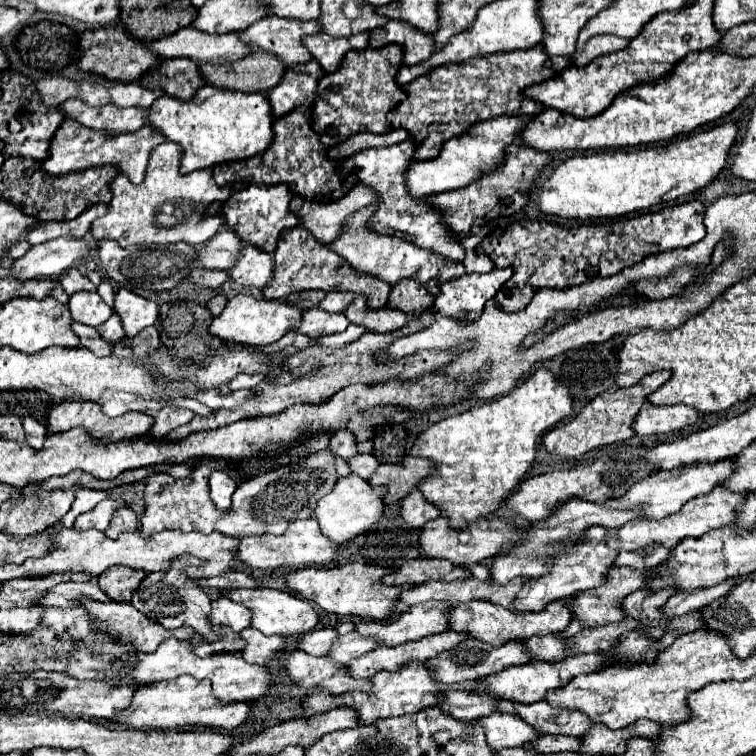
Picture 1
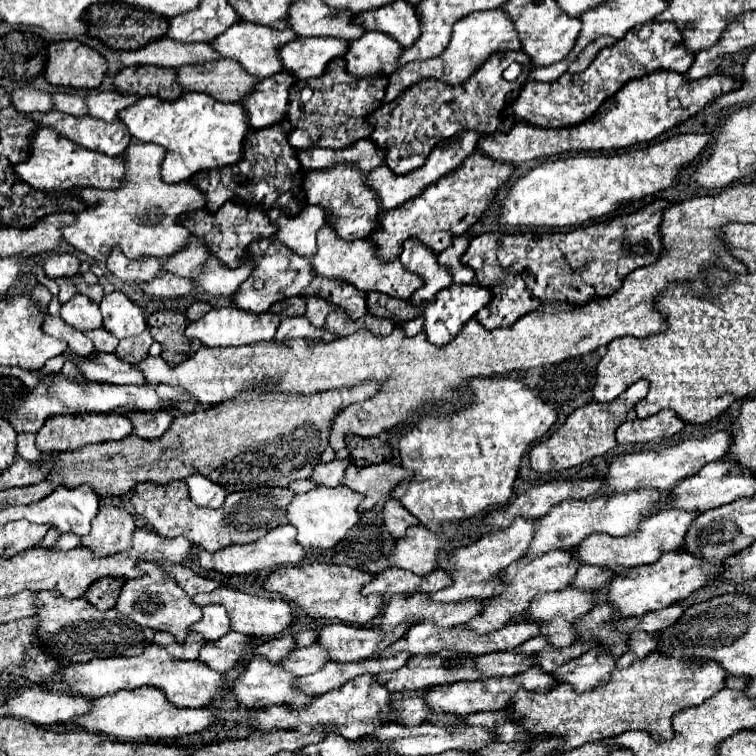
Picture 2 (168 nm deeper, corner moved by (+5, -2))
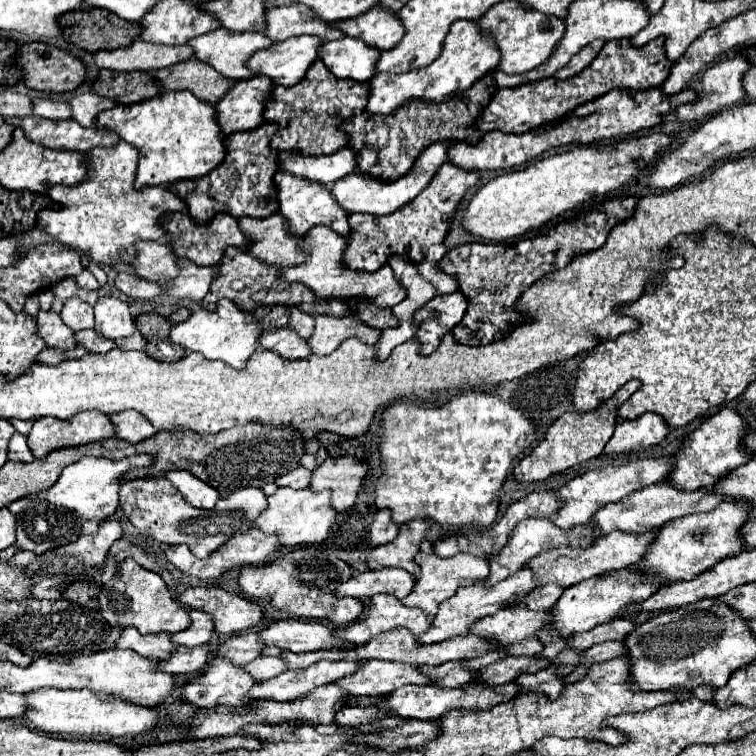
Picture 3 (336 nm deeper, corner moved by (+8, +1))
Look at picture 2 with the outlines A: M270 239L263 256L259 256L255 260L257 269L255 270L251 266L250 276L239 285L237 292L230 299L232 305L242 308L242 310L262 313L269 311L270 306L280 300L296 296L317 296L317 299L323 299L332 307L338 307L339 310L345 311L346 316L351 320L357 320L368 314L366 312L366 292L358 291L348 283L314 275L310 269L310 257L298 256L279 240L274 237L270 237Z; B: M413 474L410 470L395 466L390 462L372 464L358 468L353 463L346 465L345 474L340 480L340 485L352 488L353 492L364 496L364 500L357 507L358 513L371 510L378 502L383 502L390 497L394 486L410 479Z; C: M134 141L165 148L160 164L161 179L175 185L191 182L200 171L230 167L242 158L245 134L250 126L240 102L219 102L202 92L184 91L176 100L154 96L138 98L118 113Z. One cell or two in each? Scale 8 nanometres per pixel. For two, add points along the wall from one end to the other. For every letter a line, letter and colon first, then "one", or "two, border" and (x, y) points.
A: one
B: one
C: one

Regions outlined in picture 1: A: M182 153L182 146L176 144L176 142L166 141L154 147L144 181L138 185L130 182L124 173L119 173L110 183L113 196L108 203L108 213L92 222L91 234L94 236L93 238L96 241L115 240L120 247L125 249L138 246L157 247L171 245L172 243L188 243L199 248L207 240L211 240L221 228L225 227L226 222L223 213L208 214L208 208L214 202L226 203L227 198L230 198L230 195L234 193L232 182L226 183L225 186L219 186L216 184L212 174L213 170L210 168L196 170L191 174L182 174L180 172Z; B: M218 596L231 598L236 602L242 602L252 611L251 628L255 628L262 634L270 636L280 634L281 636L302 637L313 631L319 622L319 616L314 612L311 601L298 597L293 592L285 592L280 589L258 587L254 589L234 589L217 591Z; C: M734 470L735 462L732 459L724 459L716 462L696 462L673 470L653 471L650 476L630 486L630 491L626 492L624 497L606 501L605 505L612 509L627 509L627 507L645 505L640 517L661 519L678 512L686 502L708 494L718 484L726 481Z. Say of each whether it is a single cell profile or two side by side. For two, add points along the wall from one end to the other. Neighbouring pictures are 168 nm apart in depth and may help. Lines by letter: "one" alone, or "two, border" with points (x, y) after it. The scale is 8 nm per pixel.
A: one
B: one
C: one

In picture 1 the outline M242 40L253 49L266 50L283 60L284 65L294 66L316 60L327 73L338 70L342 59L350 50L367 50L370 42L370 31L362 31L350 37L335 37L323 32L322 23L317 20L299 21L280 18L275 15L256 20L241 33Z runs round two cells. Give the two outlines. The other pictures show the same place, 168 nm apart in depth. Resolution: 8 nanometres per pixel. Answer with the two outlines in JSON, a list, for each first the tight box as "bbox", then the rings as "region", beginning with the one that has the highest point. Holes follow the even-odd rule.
[{"bbox":[241,15,322,67],"region":[[[268,15],[243,30],[241,37],[244,42],[253,46],[253,49],[275,54],[289,67],[313,60],[303,39],[322,31],[319,19],[299,21]]]},{"bbox":[303,31,370,73],"region":[[[362,31],[350,37],[335,37],[319,32],[303,39],[304,45],[312,54],[313,60],[322,65],[327,73],[338,70],[342,59],[350,50],[367,50],[370,42],[370,31]]]}]

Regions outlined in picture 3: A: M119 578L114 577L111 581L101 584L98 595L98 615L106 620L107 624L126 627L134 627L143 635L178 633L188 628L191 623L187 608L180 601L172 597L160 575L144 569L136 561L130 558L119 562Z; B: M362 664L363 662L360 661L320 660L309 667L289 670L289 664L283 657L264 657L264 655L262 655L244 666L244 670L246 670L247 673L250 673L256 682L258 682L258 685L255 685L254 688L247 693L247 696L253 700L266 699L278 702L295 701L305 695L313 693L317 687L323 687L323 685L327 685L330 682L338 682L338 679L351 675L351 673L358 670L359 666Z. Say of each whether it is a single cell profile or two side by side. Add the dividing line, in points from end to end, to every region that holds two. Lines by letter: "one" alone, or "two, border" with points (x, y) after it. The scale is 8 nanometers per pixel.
A: one
B: two, border (288, 670), (273, 677), (258, 682)

